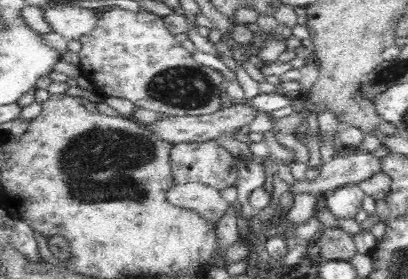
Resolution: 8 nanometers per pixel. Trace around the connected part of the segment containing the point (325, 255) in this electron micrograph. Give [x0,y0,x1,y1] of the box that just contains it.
[319,228,357,261]

